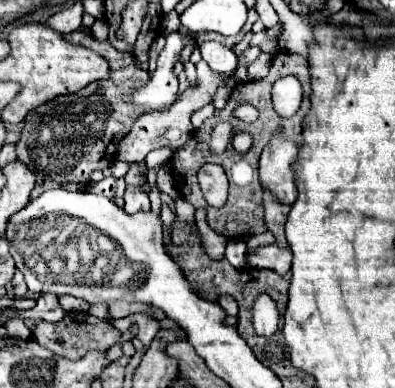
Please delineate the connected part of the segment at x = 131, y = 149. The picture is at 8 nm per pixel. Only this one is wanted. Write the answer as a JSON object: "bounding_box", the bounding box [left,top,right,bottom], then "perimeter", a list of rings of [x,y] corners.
{"bounding_box":[115,60,223,162],"perimeter":[[[203,60],[197,64],[197,76],[199,76],[199,86],[197,86],[197,88],[187,88],[181,96],[175,98],[175,102],[173,102],[169,108],[159,110],[159,112],[151,112],[151,114],[143,114],[143,116],[139,116],[139,118],[135,120],[131,132],[129,132],[129,134],[119,142],[119,146],[117,146],[117,156],[115,156],[117,160],[121,160],[121,162],[141,162],[141,160],[147,156],[147,152],[151,152],[151,150],[155,150],[155,148],[167,146],[167,148],[171,148],[173,152],[177,152],[177,150],[181,150],[181,148],[185,146],[185,142],[187,142],[187,140],[191,138],[191,134],[193,134],[193,126],[189,124],[191,114],[193,114],[195,110],[199,110],[201,106],[209,104],[209,102],[211,102],[211,94],[213,94],[217,88],[223,86],[221,76],[215,74],[215,72],[211,72],[209,66],[207,66]]]}

